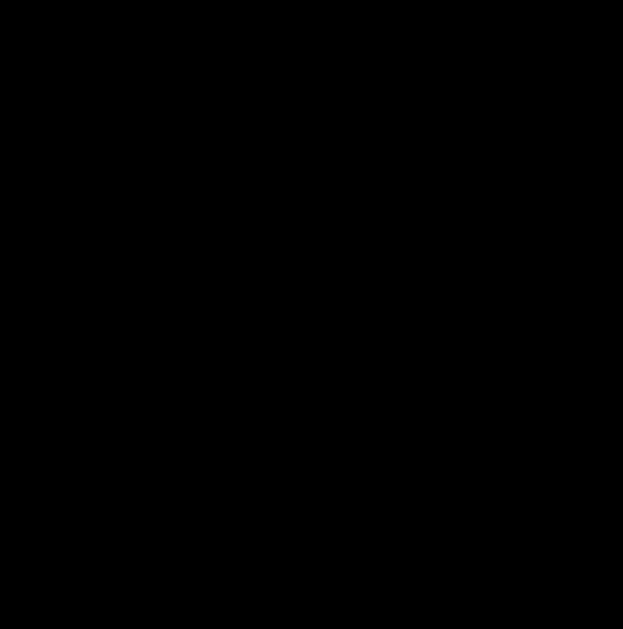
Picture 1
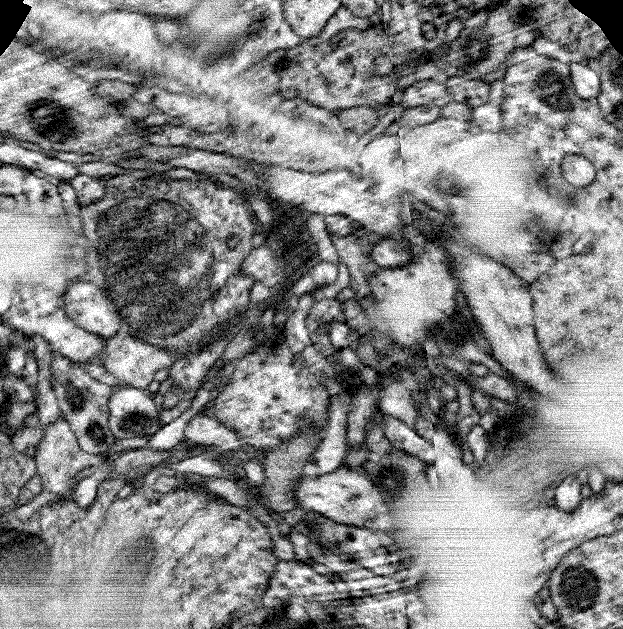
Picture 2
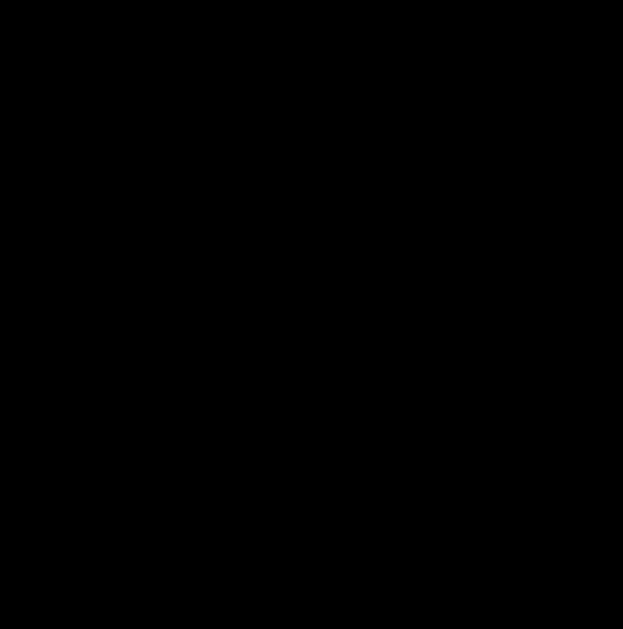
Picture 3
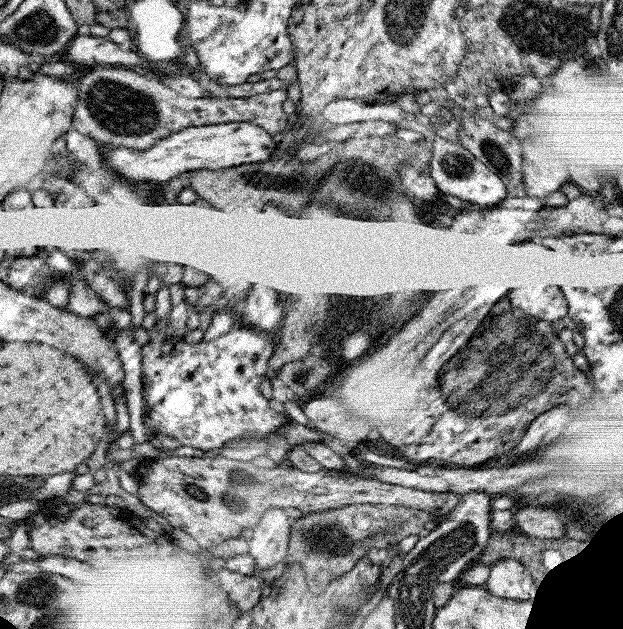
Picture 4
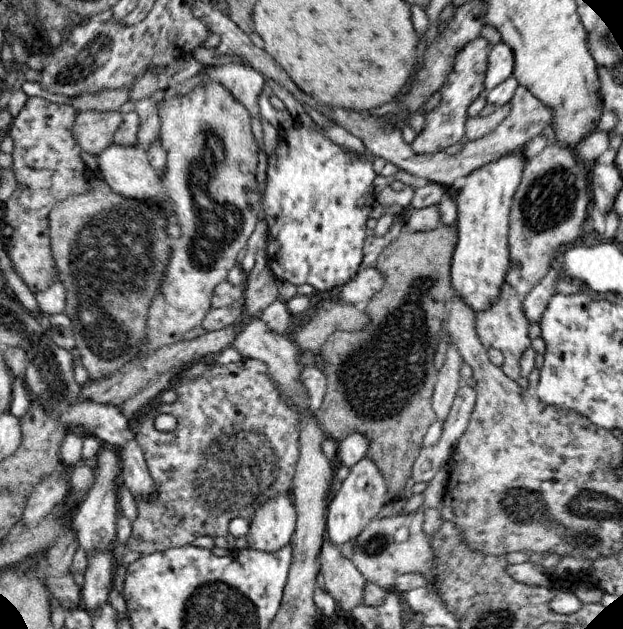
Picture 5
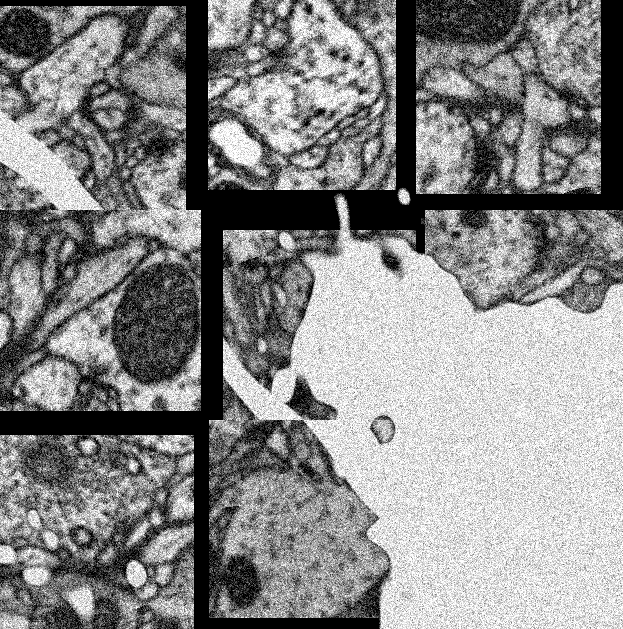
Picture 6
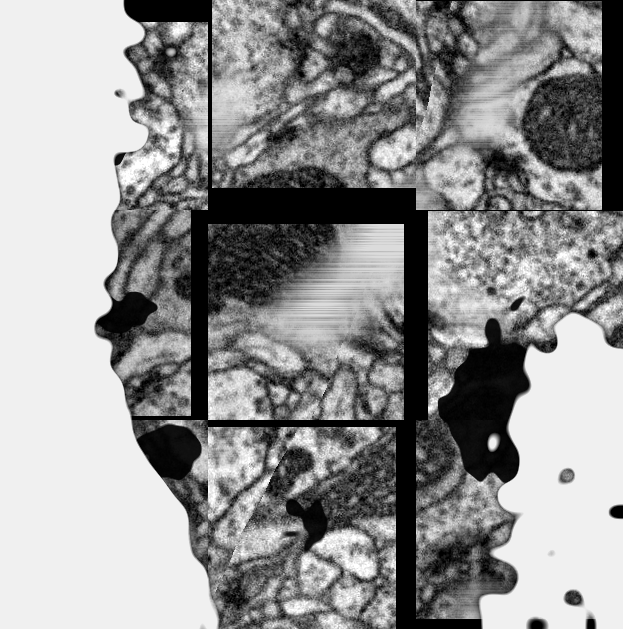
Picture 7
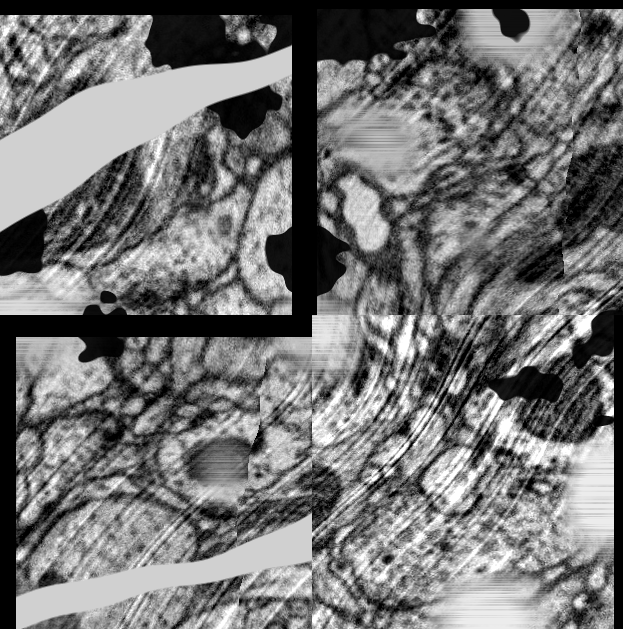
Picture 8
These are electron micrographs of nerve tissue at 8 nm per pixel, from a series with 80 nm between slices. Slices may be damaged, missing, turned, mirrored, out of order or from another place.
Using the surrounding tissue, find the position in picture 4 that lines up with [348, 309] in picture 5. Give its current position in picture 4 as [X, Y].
[293, 333]

